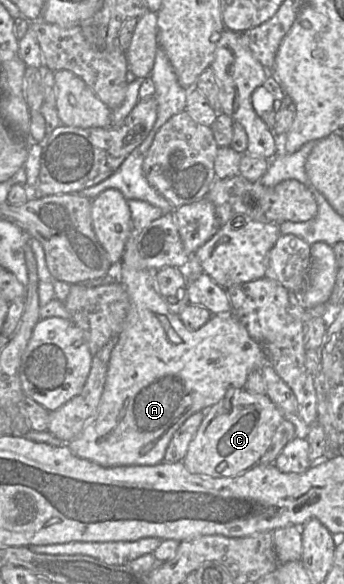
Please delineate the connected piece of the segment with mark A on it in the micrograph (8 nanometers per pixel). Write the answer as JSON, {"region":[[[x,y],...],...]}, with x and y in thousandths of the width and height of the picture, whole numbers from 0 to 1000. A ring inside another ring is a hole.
{"region":[[[358,445],[337,455],[337,462],[340,479],[358,486],[375,505],[378,529],[323,601],[282,704],[230,747],[183,760],[195,760],[218,781],[299,800],[453,796],[477,789],[497,750],[555,711],[573,705],[596,709],[613,695],[651,683],[669,664],[712,666],[724,639],[759,634],[776,623],[776,611],[762,592],[727,577],[715,560],[677,534],[616,539],[581,563],[552,567],[520,541],[485,527],[459,502],[439,462],[392,461]],[[465,541],[485,545],[526,579],[523,587],[506,589],[488,580]]]}

